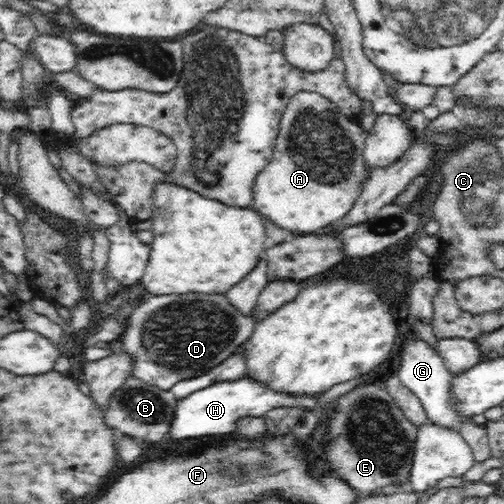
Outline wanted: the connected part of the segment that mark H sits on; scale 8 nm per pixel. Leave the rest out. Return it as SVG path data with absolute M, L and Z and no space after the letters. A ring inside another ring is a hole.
M248 374L240 376L238 380L218 381L214 385L189 394L186 398L179 399L174 418L169 426L168 440L184 442L184 440L196 440L202 436L208 436L208 438L230 436L236 432L236 422L239 422L240 418L265 417L270 410L280 407L280 398L272 398L272 394L264 394L264 390L256 390L256 386L252 386L252 382L244 382L246 375Z

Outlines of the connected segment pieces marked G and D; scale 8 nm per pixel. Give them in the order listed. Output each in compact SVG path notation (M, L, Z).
M416 340L416 342L405 343L401 352L402 359L398 368L398 378L406 388L414 393L414 396L418 397L429 419L429 423L458 431L466 423L468 425L472 423L484 425L487 422L483 414L474 414L466 417L466 415L462 415L456 409L456 400L453 400L451 391L455 375L446 368L443 358L437 353L437 350L432 349L426 342L422 342L422 340Z
M170 294L152 296L140 304L127 320L124 352L132 356L133 376L160 390L171 390L177 382L202 376L238 350L252 337L257 317L247 318L223 294Z

